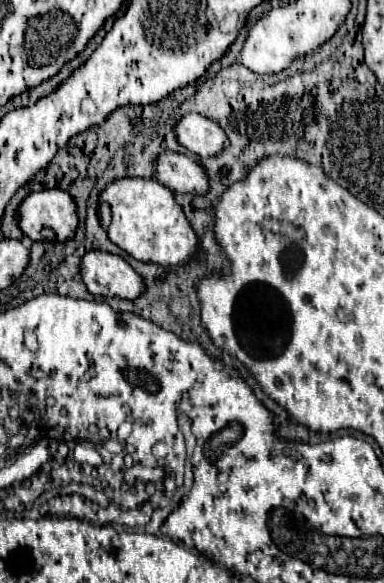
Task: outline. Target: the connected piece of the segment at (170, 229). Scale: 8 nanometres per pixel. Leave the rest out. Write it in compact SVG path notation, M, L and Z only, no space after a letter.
M131 179L113 181L101 193L101 201L111 207L111 225L105 227L109 239L125 249L131 257L157 263L163 267L169 265L187 265L195 261L201 251L201 239L191 227L189 219L183 213L183 207L175 201L173 191L161 185L157 179Z

